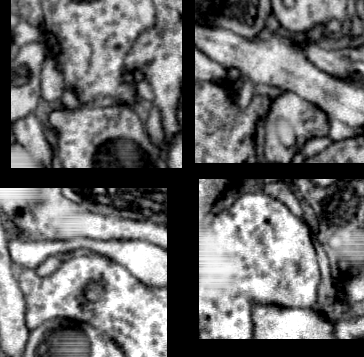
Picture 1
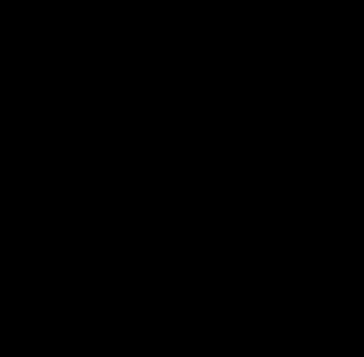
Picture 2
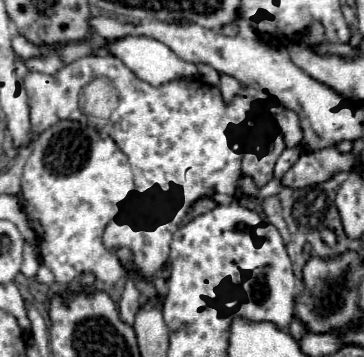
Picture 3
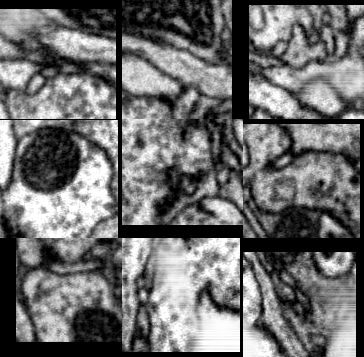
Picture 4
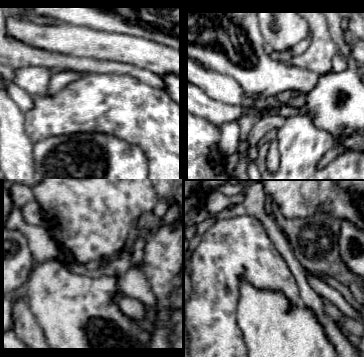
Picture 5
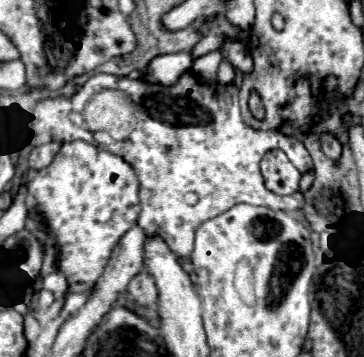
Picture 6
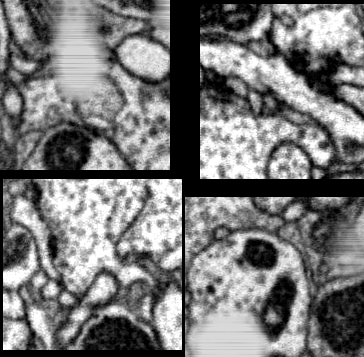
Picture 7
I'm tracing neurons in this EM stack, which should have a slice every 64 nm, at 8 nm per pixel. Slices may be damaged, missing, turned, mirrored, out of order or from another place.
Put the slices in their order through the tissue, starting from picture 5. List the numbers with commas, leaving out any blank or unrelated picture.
5, 4, 1, 3, 7, 6

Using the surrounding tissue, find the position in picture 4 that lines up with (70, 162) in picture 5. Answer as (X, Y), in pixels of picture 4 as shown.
(46, 159)

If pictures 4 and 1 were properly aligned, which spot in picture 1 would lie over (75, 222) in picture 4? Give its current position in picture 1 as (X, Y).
(115, 35)

